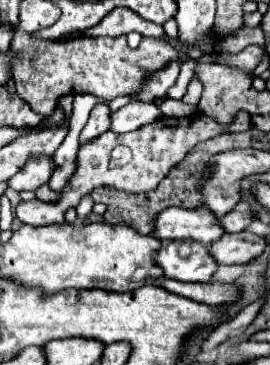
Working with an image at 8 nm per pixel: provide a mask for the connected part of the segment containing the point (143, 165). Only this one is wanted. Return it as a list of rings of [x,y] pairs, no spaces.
[[[239,111],[229,125],[221,125],[217,119],[205,115],[205,113],[195,113],[189,117],[161,117],[149,125],[143,125],[135,131],[129,133],[103,133],[95,137],[93,141],[87,141],[79,147],[77,153],[77,169],[75,175],[67,181],[63,191],[59,193],[59,199],[55,203],[45,203],[39,199],[33,201],[21,201],[17,205],[17,217],[25,225],[53,225],[53,223],[63,223],[65,213],[71,207],[77,207],[79,201],[89,195],[95,187],[113,187],[117,191],[127,191],[127,193],[145,193],[151,191],[159,185],[159,181],[169,173],[171,167],[175,167],[187,151],[191,151],[197,143],[207,141],[223,131],[237,133],[237,131],[249,131],[253,129],[251,115]]]

